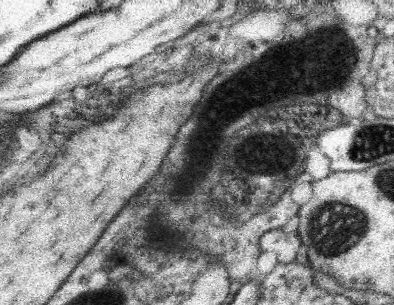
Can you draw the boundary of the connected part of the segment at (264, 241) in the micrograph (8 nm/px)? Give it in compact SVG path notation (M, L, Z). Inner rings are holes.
M282 227L269 229L259 238L260 251L272 251L279 263L294 261L297 248L301 246L297 233L283 233Z

